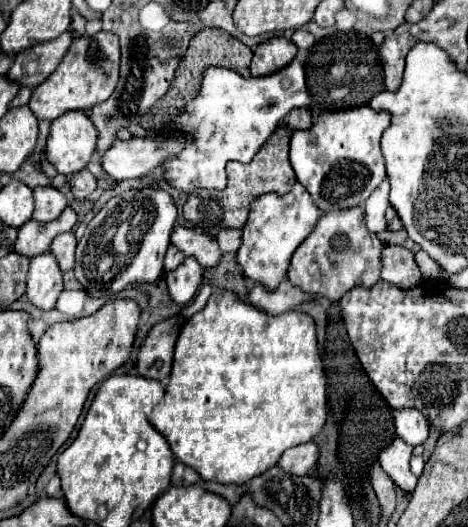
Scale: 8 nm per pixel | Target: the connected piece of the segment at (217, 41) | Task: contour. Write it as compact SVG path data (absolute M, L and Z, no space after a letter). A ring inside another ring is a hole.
M205 28L205 30L201 30L199 34L195 34L195 36L191 38L191 44L189 44L189 48L187 48L187 54L183 56L183 60L181 60L181 64L179 64L179 70L177 70L177 76L175 76L179 90L173 92L173 86L171 86L171 90L169 90L167 96L193 96L193 98L195 98L195 96L199 94L199 88L201 88L203 72L205 72L205 68L209 68L209 66L231 68L231 70L237 70L241 76L247 78L247 76L251 76L251 74L249 74L251 56L253 56L253 52L251 52L241 40L237 40L237 38L233 38L231 34L227 34L223 28ZM181 72L185 72L185 74L179 78Z

